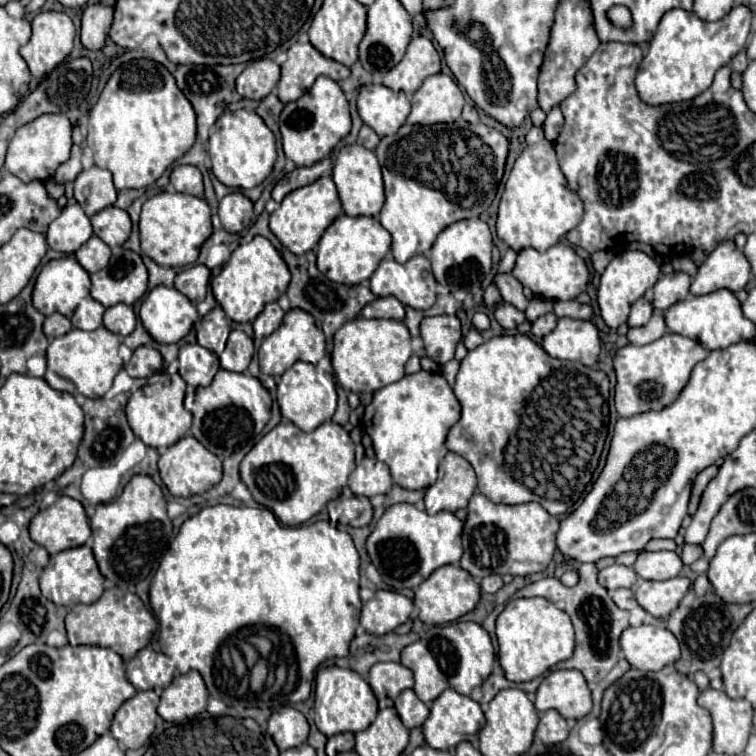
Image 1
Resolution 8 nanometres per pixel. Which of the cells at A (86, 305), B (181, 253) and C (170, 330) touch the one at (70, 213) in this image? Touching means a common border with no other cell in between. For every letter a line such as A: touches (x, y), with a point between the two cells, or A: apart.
A: apart
B: apart
C: apart

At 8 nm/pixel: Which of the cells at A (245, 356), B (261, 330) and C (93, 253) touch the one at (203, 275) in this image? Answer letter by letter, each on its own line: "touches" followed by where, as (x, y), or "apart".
A: apart
B: apart
C: apart

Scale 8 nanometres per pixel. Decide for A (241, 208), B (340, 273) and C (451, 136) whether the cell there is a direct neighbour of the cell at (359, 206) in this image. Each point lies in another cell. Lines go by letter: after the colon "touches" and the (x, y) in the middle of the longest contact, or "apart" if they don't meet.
A: apart
B: touches (359, 215)
C: touches (382, 180)

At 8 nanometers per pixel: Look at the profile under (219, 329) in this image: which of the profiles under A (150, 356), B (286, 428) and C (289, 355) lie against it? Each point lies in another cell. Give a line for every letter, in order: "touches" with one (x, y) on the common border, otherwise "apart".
A: apart
B: apart
C: apart

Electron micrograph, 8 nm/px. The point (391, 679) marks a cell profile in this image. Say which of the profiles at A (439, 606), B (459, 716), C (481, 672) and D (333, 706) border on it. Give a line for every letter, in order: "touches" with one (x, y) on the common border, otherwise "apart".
A: apart
B: apart
C: touches (411, 671)
D: touches (371, 689)

